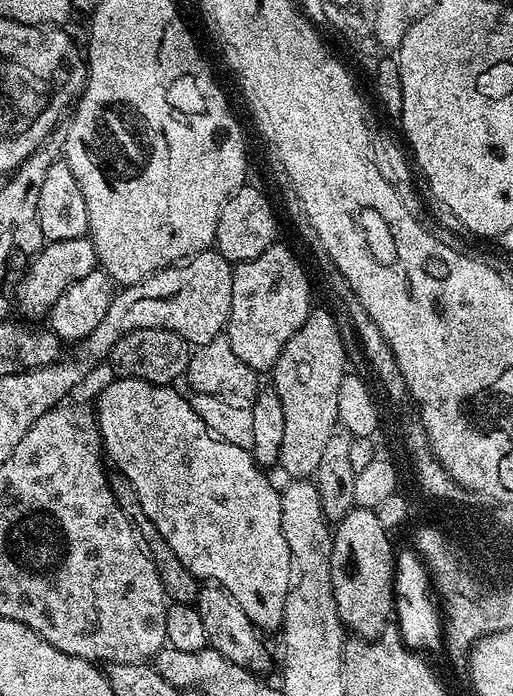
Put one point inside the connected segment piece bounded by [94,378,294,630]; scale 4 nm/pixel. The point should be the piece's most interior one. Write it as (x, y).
(210, 500)

